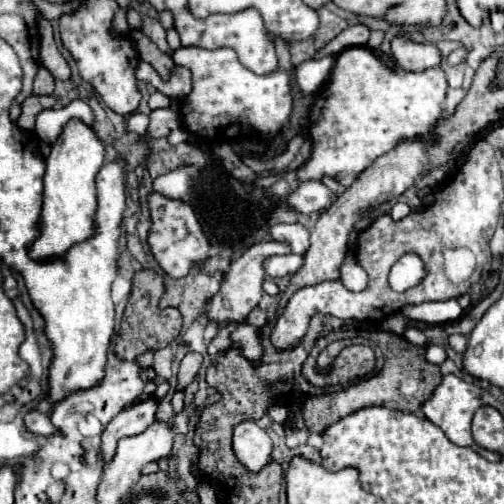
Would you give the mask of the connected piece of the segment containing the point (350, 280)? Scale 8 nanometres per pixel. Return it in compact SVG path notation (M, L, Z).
M347 254L343 266L341 266L341 282L351 292L361 292L367 286L367 272L359 266L355 260L355 254Z

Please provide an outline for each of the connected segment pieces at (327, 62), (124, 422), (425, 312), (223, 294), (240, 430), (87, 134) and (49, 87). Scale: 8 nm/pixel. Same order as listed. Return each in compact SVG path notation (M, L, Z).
M333 54L323 56L323 58L309 58L309 60L305 60L303 64L299 64L297 70L295 70L299 88L301 88L305 94L315 94L315 92L319 92L319 90L323 88L325 80L329 78L333 64L335 64L335 56L333 56Z
M149 396L147 400L127 404L109 422L109 426L105 428L105 432L101 436L103 458L105 460L113 458L119 438L123 438L123 436L135 436L135 434L141 434L143 430L147 430L155 422L155 414L157 414L159 404L161 404L161 398L157 398L157 396Z
M451 298L451 300L439 300L439 302L407 304L401 308L401 314L409 320L437 326L437 324L449 324L461 318L463 308L457 304L455 298Z
M261 242L261 244L255 244L251 248L247 248L243 252L241 258L233 260L231 266L227 268L225 272L225 280L221 284L221 290L215 294L215 298L211 300L209 304L209 310L207 310L207 318L215 320L217 324L221 322L243 322L247 318L247 314L259 304L261 296L263 296L263 288L261 288L261 280L265 278L265 260L269 256L275 256L275 254L289 254L291 252L291 246L287 242Z
M243 420L233 428L233 452L251 472L259 472L271 460L271 438L253 420Z
M71 120L65 124L61 136L51 144L51 152L45 158L45 192L43 192L43 210L41 210L41 236L31 244L31 258L47 260L63 256L73 244L83 242L95 232L93 216L97 208L97 192L95 192L95 174L103 166L105 146L95 134L95 130L81 122Z
M41 64L39 66L39 74L35 78L35 88L33 88L33 94L53 94L55 90L55 78L53 74Z

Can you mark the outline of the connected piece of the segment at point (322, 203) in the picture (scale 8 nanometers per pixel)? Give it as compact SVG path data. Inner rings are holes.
M301 182L295 190L287 196L287 206L301 214L311 214L327 208L337 196L329 192L323 182Z

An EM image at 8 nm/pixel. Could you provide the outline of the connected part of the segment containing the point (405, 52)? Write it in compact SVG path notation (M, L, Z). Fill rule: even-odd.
M393 38L391 52L397 64L409 72L423 72L427 68L439 66L443 56L439 48L431 42L415 42L409 38Z

